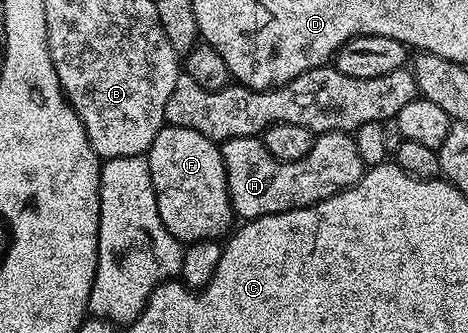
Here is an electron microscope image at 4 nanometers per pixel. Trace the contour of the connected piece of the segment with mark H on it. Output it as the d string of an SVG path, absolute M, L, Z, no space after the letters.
M326 132L313 137L312 147L302 160L279 162L266 152L263 141L255 138L231 138L219 143L222 164L226 168L228 195L237 219L251 220L264 214L290 212L306 208L358 184L365 165L358 156L358 144L351 133Z

